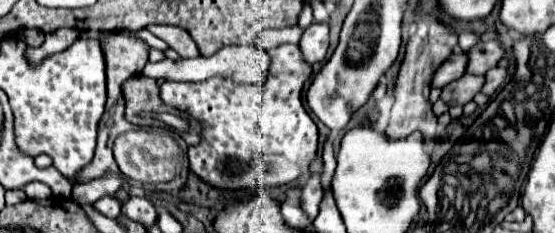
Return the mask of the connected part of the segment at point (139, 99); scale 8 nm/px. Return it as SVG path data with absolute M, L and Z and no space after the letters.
M133 75L129 77L123 87L123 99L125 99L125 119L133 125L139 125L139 127L151 127L151 125L157 125L161 127L159 121L153 121L153 119L137 119L137 113L139 111L177 111L177 109L171 109L171 107L165 107L165 103L161 101L159 97L159 87L157 87L157 81L149 79L149 77L143 77L143 75Z

